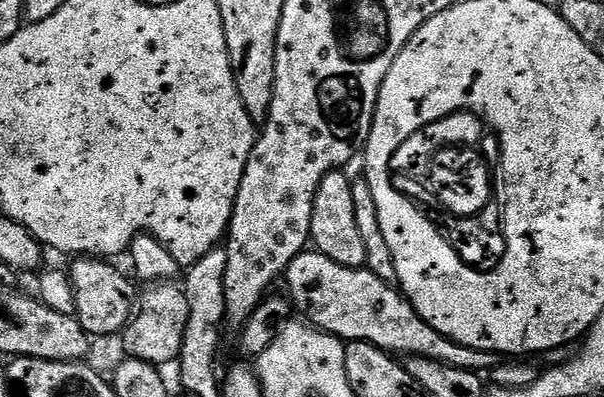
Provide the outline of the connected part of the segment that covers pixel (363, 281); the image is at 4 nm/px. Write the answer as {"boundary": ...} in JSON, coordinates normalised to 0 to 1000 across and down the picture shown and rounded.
{"boundary":[[[522,632],[497,637],[477,665],[467,690],[467,708],[477,715],[475,756],[498,801],[520,829],[561,849],[565,859],[604,859],[624,869],[644,894],[675,889],[677,902],[704,899],[750,919],[760,929],[813,935],[829,917],[826,889],[795,889],[770,869],[752,864],[712,824],[685,783],[674,748],[661,725],[626,703],[608,673],[581,678],[553,662],[540,642]]]}

